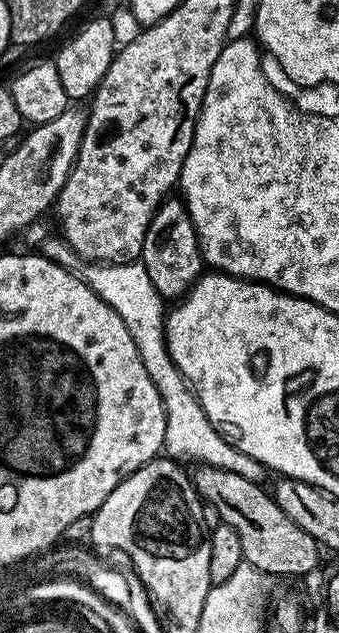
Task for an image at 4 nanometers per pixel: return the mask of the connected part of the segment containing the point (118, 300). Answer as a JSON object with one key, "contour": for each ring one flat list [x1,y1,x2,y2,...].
{"contour":[[51,236,41,247,43,257,53,264,65,268,73,276,81,279,87,287,121,320,125,320,125,328,129,328,129,336,133,336,133,344,137,344,137,352,141,356,141,364,145,364,145,372,149,372,149,380,157,388,165,408,165,440,163,450,166,457,176,460,188,458,191,464,216,466,229,472,237,472,249,480,259,482,265,467,260,462,245,456,236,446,231,445,215,425,205,416,201,404,195,399,195,391,185,381,183,374,173,364,173,356,169,356,167,347,167,331,165,329,165,299,153,288,153,280,149,280,149,272,145,272,142,261,111,266,107,262,86,262,79,258,77,252,63,241,62,237]]}

